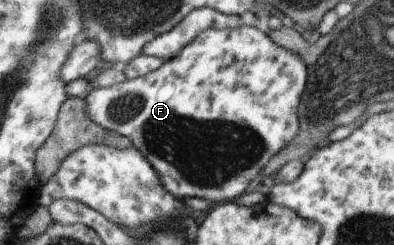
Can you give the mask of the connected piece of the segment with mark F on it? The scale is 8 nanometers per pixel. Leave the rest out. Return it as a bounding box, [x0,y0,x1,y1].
[83,26,308,205]

